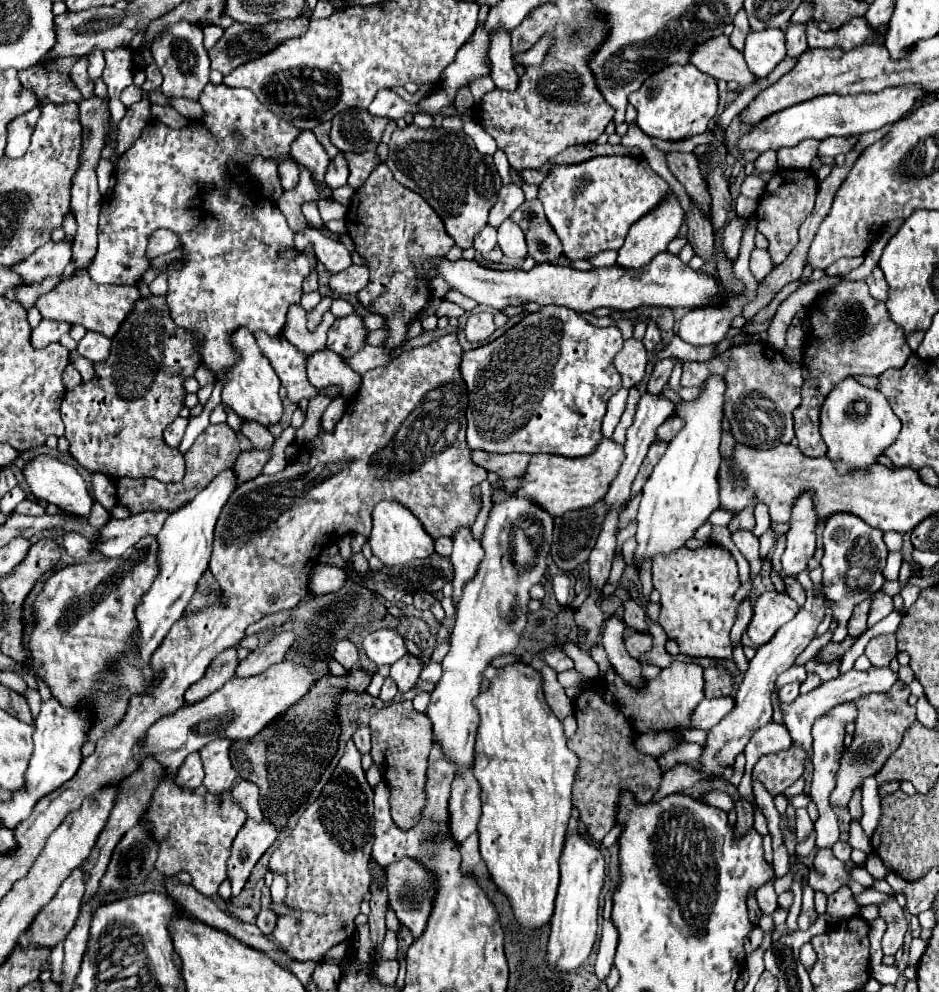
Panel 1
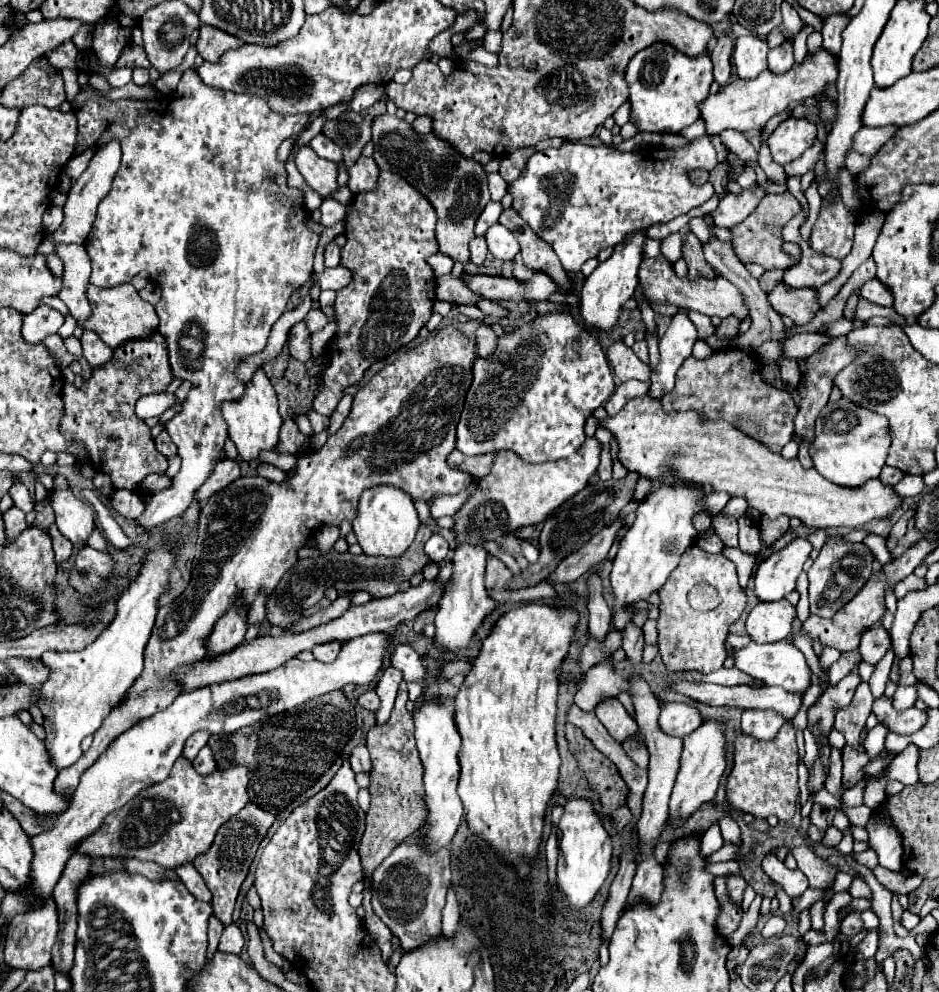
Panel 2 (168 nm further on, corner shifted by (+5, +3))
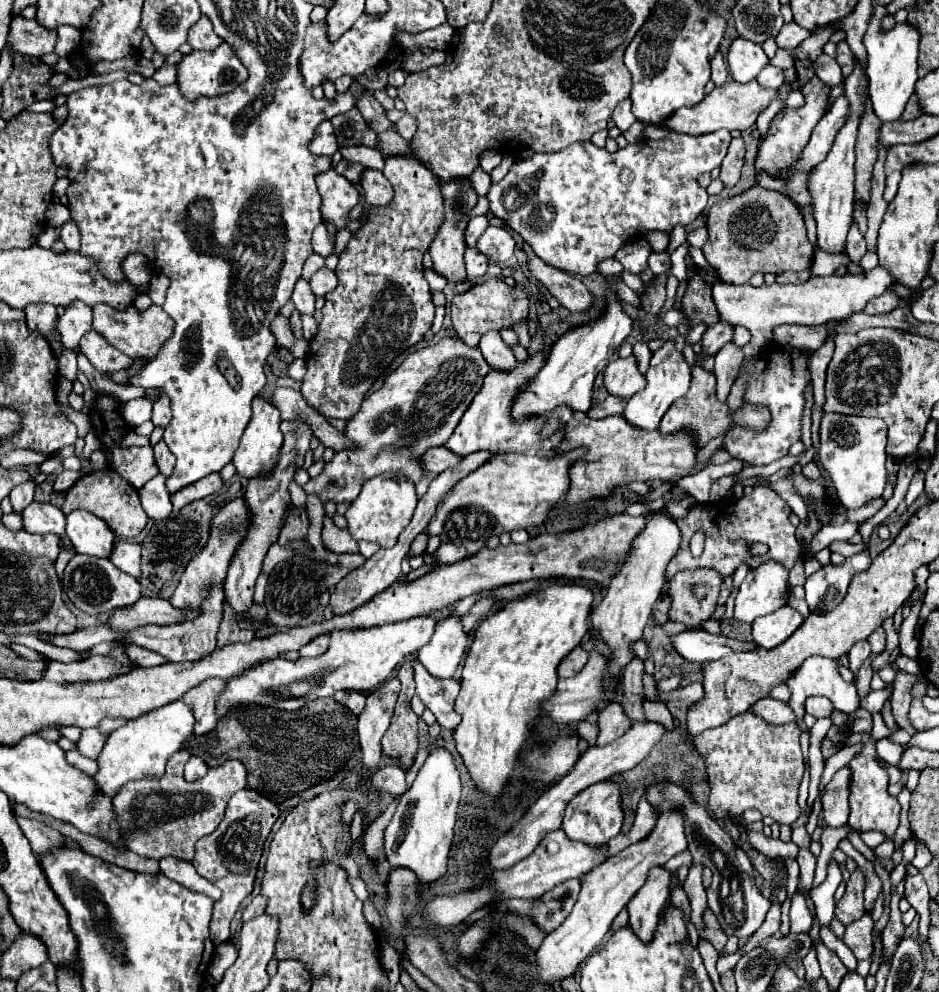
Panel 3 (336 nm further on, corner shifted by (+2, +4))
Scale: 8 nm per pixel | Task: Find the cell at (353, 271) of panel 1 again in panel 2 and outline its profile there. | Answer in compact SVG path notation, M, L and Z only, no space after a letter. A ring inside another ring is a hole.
M343 266L337 268L325 268L323 274L319 276L319 286L321 290L341 290L351 282L351 272Z

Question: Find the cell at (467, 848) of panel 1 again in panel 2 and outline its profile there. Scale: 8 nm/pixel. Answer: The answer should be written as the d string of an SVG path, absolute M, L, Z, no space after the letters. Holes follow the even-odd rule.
M449 890L447 904L443 908L443 936L453 938L459 928L459 904L455 900L455 892Z

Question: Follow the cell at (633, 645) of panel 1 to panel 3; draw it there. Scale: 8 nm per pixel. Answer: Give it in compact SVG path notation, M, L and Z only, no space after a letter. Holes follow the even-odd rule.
M582 647L570 651L570 655L558 665L558 677L574 677L588 661L588 653Z

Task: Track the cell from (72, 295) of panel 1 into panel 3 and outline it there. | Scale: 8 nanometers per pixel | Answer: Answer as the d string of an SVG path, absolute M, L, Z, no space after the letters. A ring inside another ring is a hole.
M100 303L94 305L92 311L94 311L94 329L104 339L108 339L110 345L114 345L116 349L120 349L130 357L144 357L148 361L156 357L156 351L172 335L174 327L174 321L158 305L150 305L146 311L138 311L134 305L126 307L126 311L114 311L114 307L106 307L106 303Z

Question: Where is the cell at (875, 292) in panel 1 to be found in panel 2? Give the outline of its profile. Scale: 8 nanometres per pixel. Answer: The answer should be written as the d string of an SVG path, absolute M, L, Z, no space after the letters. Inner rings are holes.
M867 280L863 286L861 286L861 298L865 298L867 302L873 302L873 304L879 304L879 306L887 306L891 308L893 306L893 296L891 292L877 280Z

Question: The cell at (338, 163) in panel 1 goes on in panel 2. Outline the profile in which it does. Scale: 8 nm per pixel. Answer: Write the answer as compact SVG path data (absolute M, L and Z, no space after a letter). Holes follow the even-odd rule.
M323 132L317 134L317 136L309 142L309 146L317 152L317 156L321 156L321 158L325 158L325 160L331 160L331 162L335 162L335 164L339 164L341 158L343 158L341 152L339 152L339 146L333 144Z

